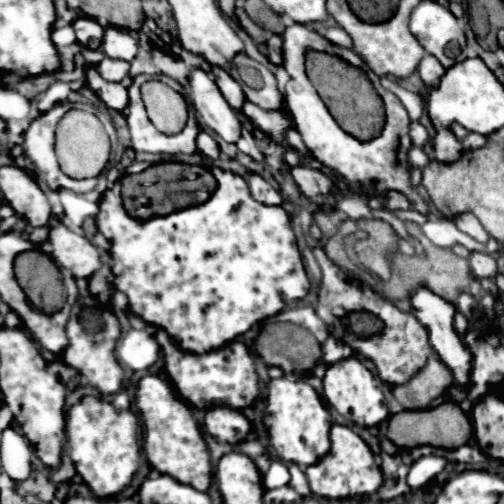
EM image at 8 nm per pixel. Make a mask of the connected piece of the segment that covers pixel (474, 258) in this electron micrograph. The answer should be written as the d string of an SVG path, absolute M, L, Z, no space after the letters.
M470 252L470 270L476 278L492 278L496 270L496 258L484 252Z

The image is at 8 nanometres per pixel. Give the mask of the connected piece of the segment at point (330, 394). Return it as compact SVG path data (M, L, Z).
M346 358L338 364L328 366L324 376L324 398L332 408L336 408L344 418L352 420L358 426L374 428L388 418L388 408L384 404L384 394L380 390L380 380L372 374L358 358Z

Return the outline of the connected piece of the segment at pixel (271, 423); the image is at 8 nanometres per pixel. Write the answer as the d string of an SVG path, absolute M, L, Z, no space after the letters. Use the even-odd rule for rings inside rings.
M286 376L278 380L270 380L264 424L268 428L274 454L284 462L310 466L310 464L316 464L324 454L328 454L328 448L330 448L328 432L332 426L330 412L322 404L316 390L302 380L290 380Z

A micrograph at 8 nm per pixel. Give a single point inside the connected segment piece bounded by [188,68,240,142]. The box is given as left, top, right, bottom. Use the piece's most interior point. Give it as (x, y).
(215, 112)

